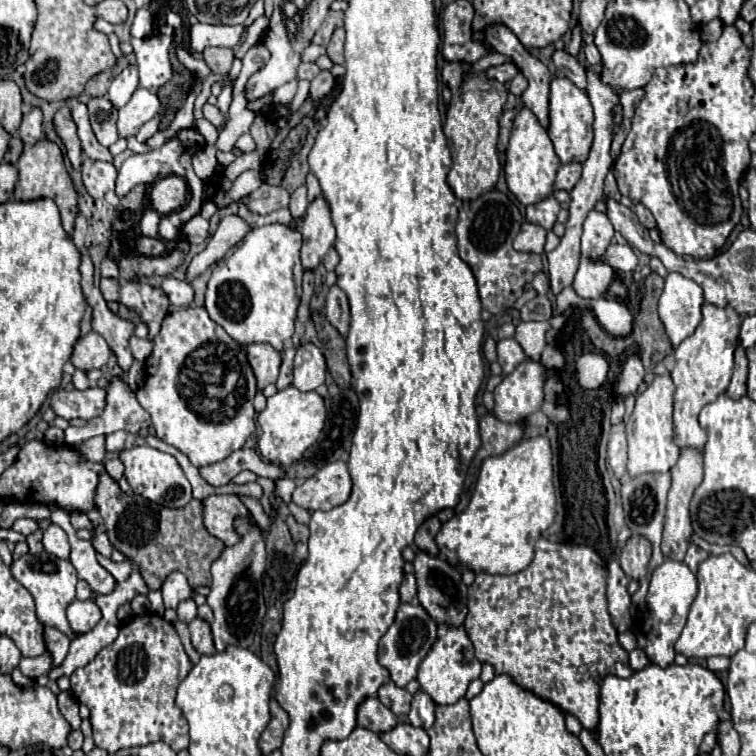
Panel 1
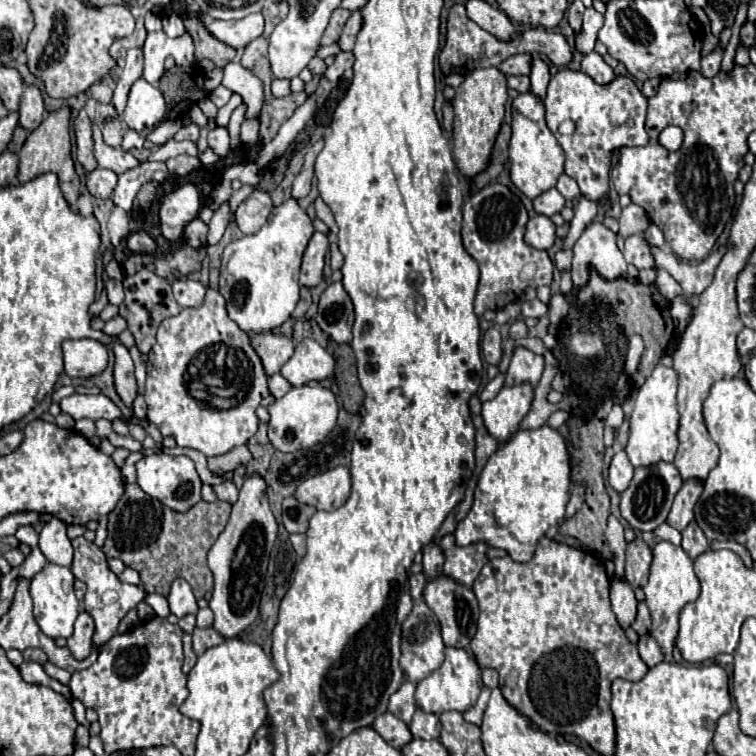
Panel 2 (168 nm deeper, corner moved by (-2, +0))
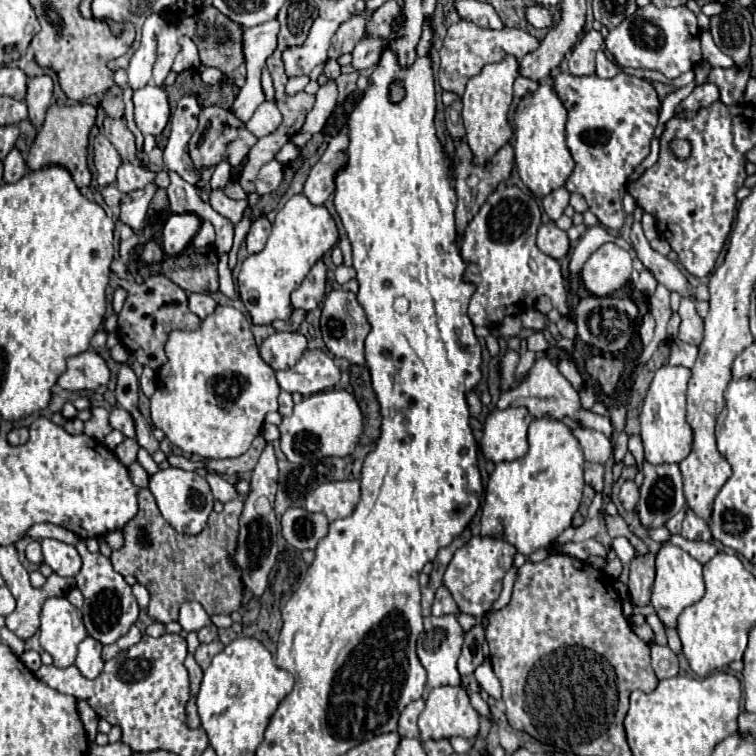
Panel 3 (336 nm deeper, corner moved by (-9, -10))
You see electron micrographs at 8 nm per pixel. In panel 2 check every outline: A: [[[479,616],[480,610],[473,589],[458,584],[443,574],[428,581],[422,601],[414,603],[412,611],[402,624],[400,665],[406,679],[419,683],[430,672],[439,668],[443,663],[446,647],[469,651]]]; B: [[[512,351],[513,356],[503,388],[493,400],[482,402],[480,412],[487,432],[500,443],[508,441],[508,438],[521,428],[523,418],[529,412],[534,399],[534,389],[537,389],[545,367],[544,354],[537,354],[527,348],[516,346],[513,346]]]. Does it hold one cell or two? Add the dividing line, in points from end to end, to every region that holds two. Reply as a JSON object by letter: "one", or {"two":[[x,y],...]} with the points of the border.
{"A":{"two":[[422,601],[438,620],[441,639],[446,646]]},"B":{"two":[[504,385],[528,383],[534,388]]}}

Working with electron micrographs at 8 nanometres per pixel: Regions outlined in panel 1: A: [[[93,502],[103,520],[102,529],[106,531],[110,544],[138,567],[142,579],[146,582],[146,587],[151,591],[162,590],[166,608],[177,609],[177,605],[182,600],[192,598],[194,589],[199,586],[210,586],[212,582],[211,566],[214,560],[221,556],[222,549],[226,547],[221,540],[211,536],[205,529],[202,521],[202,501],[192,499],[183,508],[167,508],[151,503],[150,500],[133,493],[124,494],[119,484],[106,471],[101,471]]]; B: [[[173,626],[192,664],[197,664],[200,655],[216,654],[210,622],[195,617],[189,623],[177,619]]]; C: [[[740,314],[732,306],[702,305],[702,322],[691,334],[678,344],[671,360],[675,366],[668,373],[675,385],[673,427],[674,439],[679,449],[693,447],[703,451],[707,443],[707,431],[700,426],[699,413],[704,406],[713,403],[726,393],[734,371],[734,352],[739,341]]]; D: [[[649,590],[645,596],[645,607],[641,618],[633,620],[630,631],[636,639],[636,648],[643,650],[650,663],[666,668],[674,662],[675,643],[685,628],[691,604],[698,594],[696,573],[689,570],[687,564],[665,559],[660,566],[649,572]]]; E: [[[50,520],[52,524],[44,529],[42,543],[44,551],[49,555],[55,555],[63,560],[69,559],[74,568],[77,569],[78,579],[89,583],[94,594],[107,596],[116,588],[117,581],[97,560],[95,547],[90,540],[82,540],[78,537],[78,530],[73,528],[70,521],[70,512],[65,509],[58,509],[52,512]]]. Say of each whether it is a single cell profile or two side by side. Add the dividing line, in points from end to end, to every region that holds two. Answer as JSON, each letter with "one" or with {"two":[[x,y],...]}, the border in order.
{"A":{"two":[[160,588],[164,580],[174,570],[178,570],[193,589]]},"B":{"two":[[188,623],[192,646],[199,655]]},"C":"one","D":"one","E":{"two":[[52,523],[56,523],[67,537],[69,558]]}}

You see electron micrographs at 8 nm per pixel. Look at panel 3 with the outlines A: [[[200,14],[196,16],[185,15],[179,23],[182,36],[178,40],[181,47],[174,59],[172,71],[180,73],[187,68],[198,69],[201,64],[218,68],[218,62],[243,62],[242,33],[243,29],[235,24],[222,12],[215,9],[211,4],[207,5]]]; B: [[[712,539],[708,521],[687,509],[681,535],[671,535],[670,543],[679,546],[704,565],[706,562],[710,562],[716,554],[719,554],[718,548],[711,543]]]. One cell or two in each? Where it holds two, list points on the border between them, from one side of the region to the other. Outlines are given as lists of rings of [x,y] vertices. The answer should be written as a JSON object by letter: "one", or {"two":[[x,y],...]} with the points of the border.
{"A":{"two":[[182,35],[187,35],[192,40],[197,48],[198,59],[201,63]]},"B":{"two":[[681,536],[691,540],[710,542]]}}

